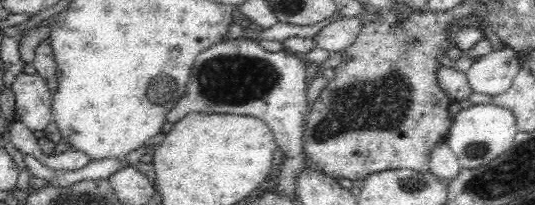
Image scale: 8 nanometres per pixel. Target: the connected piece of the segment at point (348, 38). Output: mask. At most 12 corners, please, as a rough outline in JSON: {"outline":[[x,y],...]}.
{"outline":[[357,17],[340,18],[322,27],[317,48],[342,52],[360,31]]}

